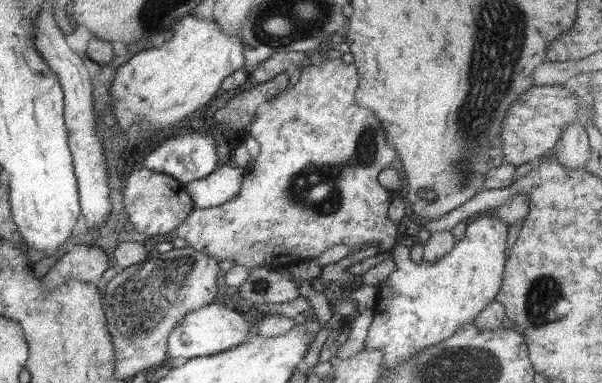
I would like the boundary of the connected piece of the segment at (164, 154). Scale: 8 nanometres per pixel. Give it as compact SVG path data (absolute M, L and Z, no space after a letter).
M211 129L204 132L191 131L189 134L165 141L147 156L144 168L171 176L175 181L179 181L185 186L190 182L210 176L217 169L217 161L219 161L215 153L215 140L210 131Z

